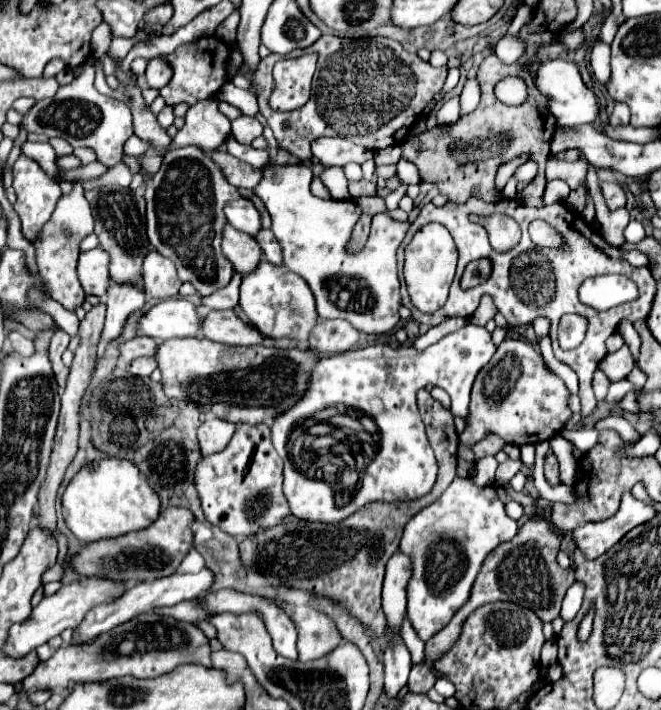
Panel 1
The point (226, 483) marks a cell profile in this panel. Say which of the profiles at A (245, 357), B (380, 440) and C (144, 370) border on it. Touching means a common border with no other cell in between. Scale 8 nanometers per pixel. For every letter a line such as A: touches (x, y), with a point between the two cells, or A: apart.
A: touches (249, 423)
B: touches (283, 471)
C: apart

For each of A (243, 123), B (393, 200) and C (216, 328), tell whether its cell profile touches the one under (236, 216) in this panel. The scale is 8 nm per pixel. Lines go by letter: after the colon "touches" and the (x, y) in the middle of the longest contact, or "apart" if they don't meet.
A: apart
B: apart
C: apart

